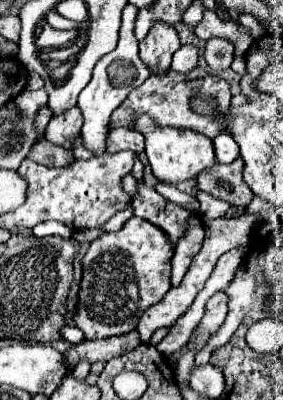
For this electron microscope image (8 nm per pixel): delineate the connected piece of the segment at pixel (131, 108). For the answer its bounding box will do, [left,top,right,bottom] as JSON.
[110,68,230,138]

